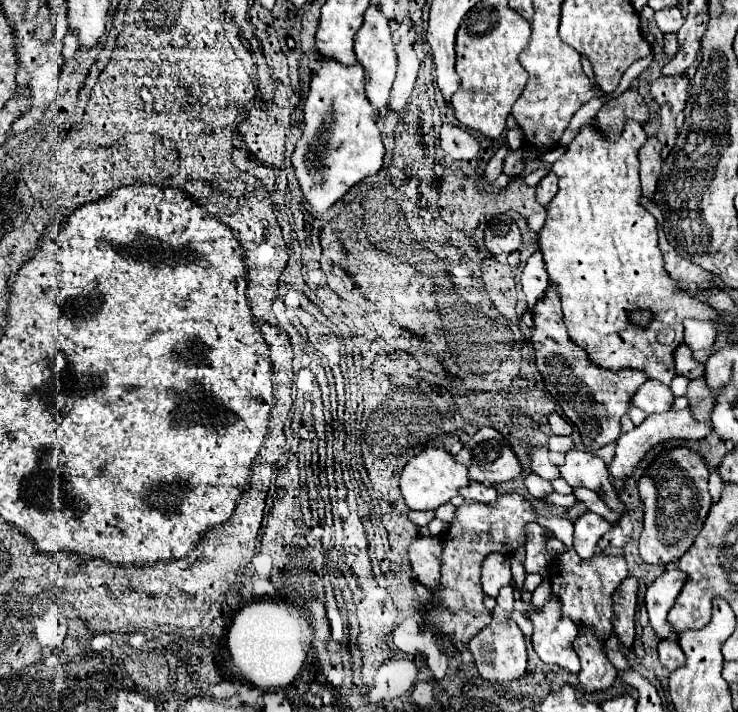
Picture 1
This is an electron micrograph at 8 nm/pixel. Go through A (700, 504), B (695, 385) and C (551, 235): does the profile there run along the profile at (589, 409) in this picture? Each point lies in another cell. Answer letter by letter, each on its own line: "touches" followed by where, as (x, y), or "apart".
A: apart
B: apart
C: touches (584, 347)

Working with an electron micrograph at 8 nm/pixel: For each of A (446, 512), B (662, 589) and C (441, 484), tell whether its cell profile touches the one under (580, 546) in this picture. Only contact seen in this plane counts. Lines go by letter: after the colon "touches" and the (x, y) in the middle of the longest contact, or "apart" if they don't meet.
A: apart
B: apart
C: apart

